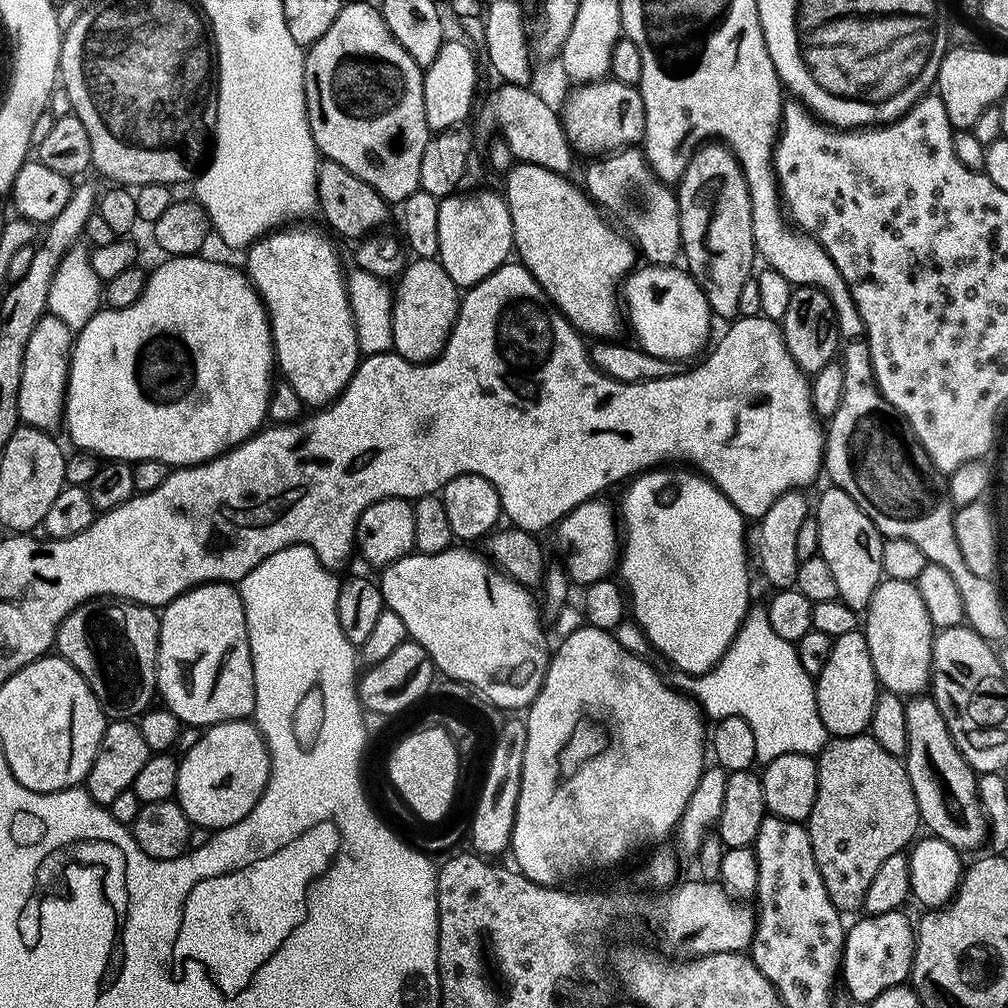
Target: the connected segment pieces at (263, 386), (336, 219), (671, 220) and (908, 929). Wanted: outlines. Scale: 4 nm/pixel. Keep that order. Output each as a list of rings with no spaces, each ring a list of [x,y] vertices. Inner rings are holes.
[[[204,254],[195,256],[174,256],[165,259],[165,264],[160,264],[156,269],[148,272],[148,281],[142,290],[142,294],[138,298],[138,302],[134,302],[134,306],[126,306],[125,308],[101,307],[100,311],[95,312],[90,318],[90,322],[86,322],[86,326],[82,326],[75,333],[72,341],[72,356],[68,360],[68,386],[64,389],[64,410],[62,413],[63,427],[68,427],[68,436],[72,439],[73,449],[79,450],[84,454],[91,454],[97,458],[103,458],[105,461],[127,461],[135,462],[138,460],[157,460],[158,462],[166,462],[170,466],[176,468],[190,468],[193,464],[205,464],[207,460],[220,456],[223,452],[229,452],[232,448],[236,448],[242,442],[246,442],[252,436],[255,436],[261,428],[265,427],[268,420],[268,406],[272,402],[272,389],[274,387],[274,379],[272,380],[271,372],[274,372],[276,363],[276,350],[272,347],[272,327],[268,324],[268,314],[264,310],[264,301],[260,299],[260,295],[256,293],[256,288],[252,281],[248,279],[243,271],[240,272],[236,268],[231,268],[228,264],[223,264],[220,260],[207,260]]]
[[[321,159],[316,166],[316,200],[319,215],[324,215],[324,220],[340,236],[345,236],[353,242],[360,242],[377,230],[383,229],[388,220],[389,201],[374,190],[358,174],[350,174],[346,166],[338,166],[338,162]]]
[[[629,146],[596,159],[600,160],[585,170],[582,181],[590,199],[619,225],[623,235],[635,245],[643,259],[645,256],[648,264],[675,265],[682,256],[680,211],[675,191],[658,179],[639,147]]]
[[[897,910],[877,916],[864,914],[853,928],[851,925],[847,929],[842,957],[842,988],[844,984],[845,990],[864,1006],[871,1005],[872,1000],[878,998],[878,994],[882,994],[882,990],[899,988],[911,977],[912,959],[916,949],[916,929],[913,917],[908,917],[906,913],[907,911]]]

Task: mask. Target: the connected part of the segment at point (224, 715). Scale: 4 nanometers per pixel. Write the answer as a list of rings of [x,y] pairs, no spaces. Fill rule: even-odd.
[[[221,582],[218,584],[200,584],[183,592],[178,598],[174,598],[165,604],[159,613],[160,637],[158,638],[158,662],[156,663],[156,691],[163,707],[169,708],[184,726],[211,726],[220,724],[224,720],[243,720],[251,717],[256,711],[256,691],[254,690],[254,666],[250,654],[250,638],[246,626],[246,610],[240,597],[239,591],[231,583]]]

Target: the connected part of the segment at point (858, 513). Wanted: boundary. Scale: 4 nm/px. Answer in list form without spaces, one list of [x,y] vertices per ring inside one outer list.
[[[828,486],[828,489],[820,496],[820,501],[814,504],[814,518],[818,522],[818,542],[820,543],[819,555],[830,565],[830,571],[834,574],[834,583],[838,585],[838,598],[846,602],[846,606],[857,610],[867,609],[874,590],[885,579],[882,566],[882,546],[885,537],[870,522],[870,518],[860,509],[858,502],[850,498],[841,488]]]

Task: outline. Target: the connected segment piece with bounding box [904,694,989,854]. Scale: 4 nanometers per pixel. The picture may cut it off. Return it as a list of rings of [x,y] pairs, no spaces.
[[[930,694],[913,696],[905,703],[908,754],[906,767],[914,798],[918,802],[920,823],[931,835],[954,846],[961,854],[989,839],[988,819],[982,810],[976,781],[978,774],[958,750],[938,702]]]

